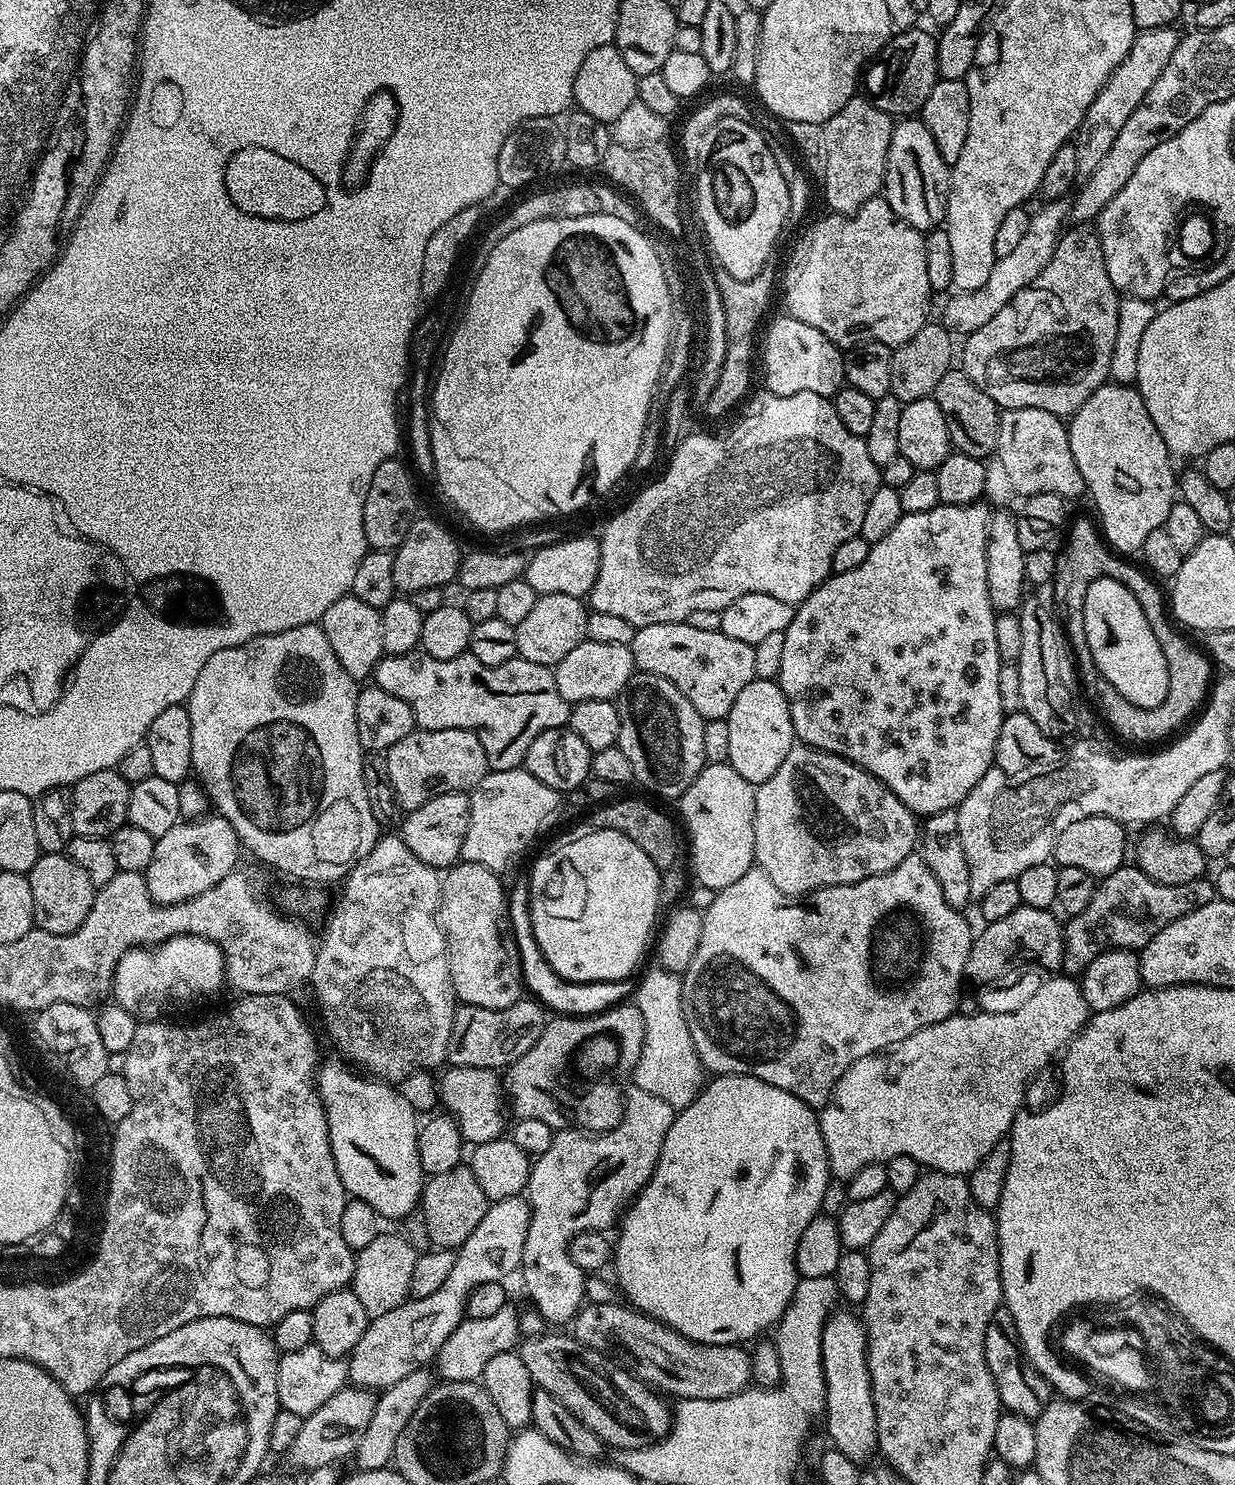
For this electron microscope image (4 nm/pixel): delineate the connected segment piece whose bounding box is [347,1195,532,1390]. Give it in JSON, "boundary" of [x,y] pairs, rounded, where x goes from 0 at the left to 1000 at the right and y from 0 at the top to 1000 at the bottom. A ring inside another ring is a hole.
{"boundary":[[[423,805],[398,809],[394,818],[390,818],[390,823],[387,823],[384,828],[384,831],[381,831],[381,834],[377,834],[377,836],[374,836],[374,839],[368,841],[368,853],[364,855],[361,863],[358,863],[358,866],[355,866],[351,871],[330,874],[310,886],[299,888],[296,898],[290,901],[290,906],[287,906],[284,913],[281,914],[283,930],[290,935],[310,936],[319,933],[319,931],[326,931],[329,925],[349,919],[356,911],[356,907],[361,904],[361,901],[364,901],[364,898],[368,898],[368,896],[377,888],[376,880],[381,871],[387,866],[390,866],[390,863],[411,863],[411,859],[420,855],[430,820],[431,815]]]}

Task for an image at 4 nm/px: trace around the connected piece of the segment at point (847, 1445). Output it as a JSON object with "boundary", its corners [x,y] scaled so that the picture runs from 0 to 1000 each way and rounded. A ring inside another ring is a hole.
{"boundary":[[[674,883],[666,896],[666,923],[667,923],[667,950],[673,974],[693,987],[699,987],[710,977],[709,950],[703,922],[703,898],[692,883]]]}

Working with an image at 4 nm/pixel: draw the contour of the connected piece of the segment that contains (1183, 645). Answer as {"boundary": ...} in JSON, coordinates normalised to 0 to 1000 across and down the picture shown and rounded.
{"boundary":[[[870,350],[867,351],[866,355],[864,356],[863,363],[861,364],[861,366],[862,366],[862,372],[860,371],[857,372],[855,378],[855,385],[852,388],[850,394],[853,404],[851,404],[851,406],[853,407],[854,414],[860,421],[861,428],[868,438],[870,449],[877,460],[878,458],[881,461],[888,460],[887,446],[879,432],[878,410],[874,409],[874,401],[879,403],[879,397],[883,395],[883,392],[886,392],[893,388],[909,392],[909,395],[912,395],[912,397],[915,397],[915,400],[918,400],[918,403],[921,403],[925,411],[928,411],[928,419],[931,419],[931,424],[934,424],[934,430],[939,431],[941,440],[946,439],[945,444],[949,444],[949,453],[946,455],[944,470],[941,470],[941,473],[938,475],[934,477],[918,475],[918,473],[912,473],[912,470],[909,470],[909,467],[905,467],[905,465],[902,465],[902,462],[896,460],[890,461],[891,464],[887,466],[887,474],[891,476],[895,486],[900,490],[900,492],[904,496],[908,493],[910,493],[906,497],[908,499],[911,499],[913,496],[917,496],[914,502],[938,502],[940,500],[938,499],[936,496],[939,496],[941,500],[945,499],[947,497],[943,495],[943,493],[946,494],[947,496],[949,496],[946,490],[949,490],[951,494],[955,494],[972,479],[980,465],[980,461],[983,458],[983,455],[981,455],[981,453],[983,453],[982,445],[971,436],[968,437],[958,428],[960,426],[947,417],[947,412],[944,409],[943,397],[942,399],[936,394],[938,393],[926,382],[921,381],[919,382],[918,380],[913,380],[910,378],[913,376],[909,374],[904,373],[898,369],[885,351],[883,353],[881,350]]]}

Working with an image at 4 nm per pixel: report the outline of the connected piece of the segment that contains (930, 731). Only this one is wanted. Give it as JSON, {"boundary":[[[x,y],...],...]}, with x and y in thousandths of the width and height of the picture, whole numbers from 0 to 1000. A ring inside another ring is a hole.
{"boundary":[[[797,338],[785,340],[759,339],[747,345],[734,345],[727,354],[711,366],[705,367],[701,378],[685,387],[674,387],[660,396],[645,409],[640,422],[635,425],[636,436],[633,440],[633,451],[630,460],[636,467],[645,498],[676,509],[681,509],[715,527],[743,550],[751,551],[760,547],[772,546],[792,529],[792,527],[805,516],[808,492],[814,480],[808,470],[808,451],[811,446],[806,430],[807,413],[802,405],[798,395],[798,365],[802,342]]]}

